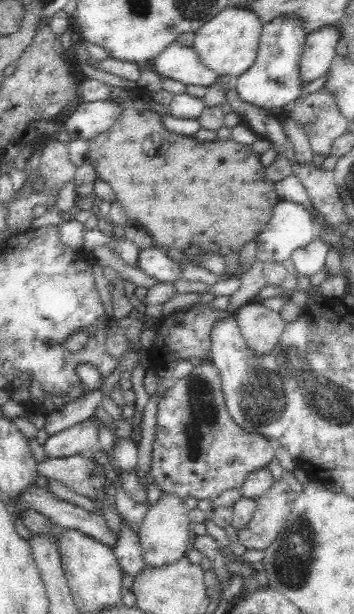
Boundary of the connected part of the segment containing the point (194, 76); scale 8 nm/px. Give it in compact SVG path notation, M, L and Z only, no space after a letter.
M174 42L156 59L150 62L152 69L162 77L180 81L184 85L200 85L206 88L213 85L219 77L200 61L194 48Z

